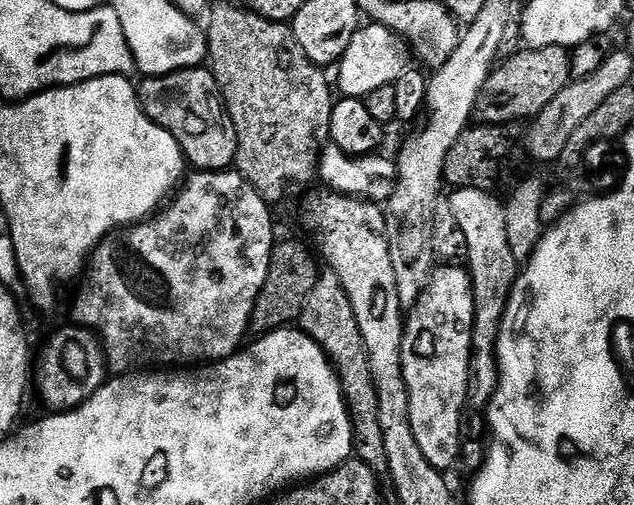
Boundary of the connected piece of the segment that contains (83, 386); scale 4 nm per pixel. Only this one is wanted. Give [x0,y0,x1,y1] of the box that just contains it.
[36,325,108,412]

